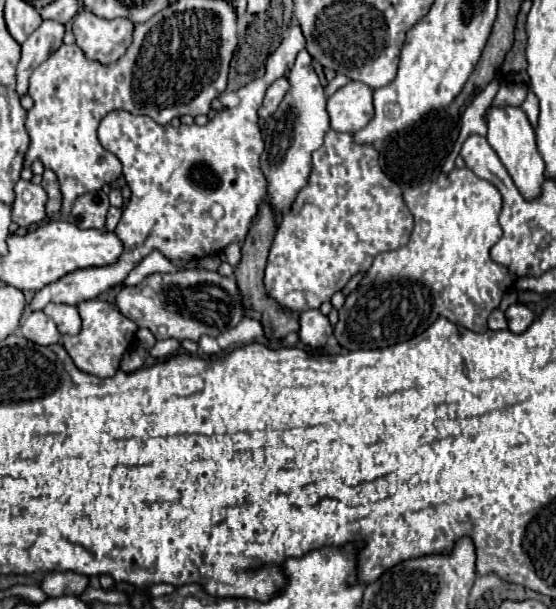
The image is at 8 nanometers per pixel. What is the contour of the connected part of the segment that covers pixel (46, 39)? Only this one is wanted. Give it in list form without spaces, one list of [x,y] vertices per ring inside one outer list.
[[[46,19],[42,21],[42,25],[22,43],[22,59],[18,63],[18,85],[16,85],[16,93],[20,97],[26,95],[28,91],[28,77],[30,73],[44,63],[52,53],[56,53],[56,49],[62,45],[66,33],[66,25],[54,19]]]

